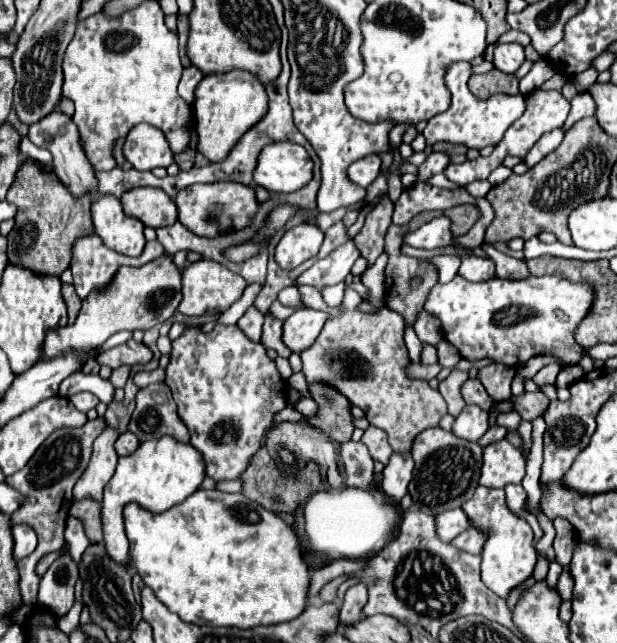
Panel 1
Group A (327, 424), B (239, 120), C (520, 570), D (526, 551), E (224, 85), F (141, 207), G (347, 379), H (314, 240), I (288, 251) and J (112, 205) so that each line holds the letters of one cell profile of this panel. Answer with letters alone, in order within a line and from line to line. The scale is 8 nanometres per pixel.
A
B E
C D
F
G
H I
J

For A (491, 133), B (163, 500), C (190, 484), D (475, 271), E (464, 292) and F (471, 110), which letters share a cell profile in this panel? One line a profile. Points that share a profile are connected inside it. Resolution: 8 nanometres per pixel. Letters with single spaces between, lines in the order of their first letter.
A F
B C
D
E

